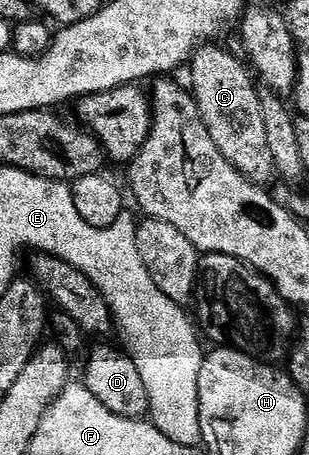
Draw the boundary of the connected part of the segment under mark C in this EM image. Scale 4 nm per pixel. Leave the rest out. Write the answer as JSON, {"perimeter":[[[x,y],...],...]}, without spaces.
{"perimeter":[[[206,43],[199,46],[191,56],[192,83],[190,87],[201,117],[205,119],[214,142],[220,147],[220,151],[233,165],[255,184],[267,184],[270,175],[273,176],[273,164],[262,114],[260,91],[255,87],[247,69],[243,63],[232,54],[214,46],[214,43]]]}

